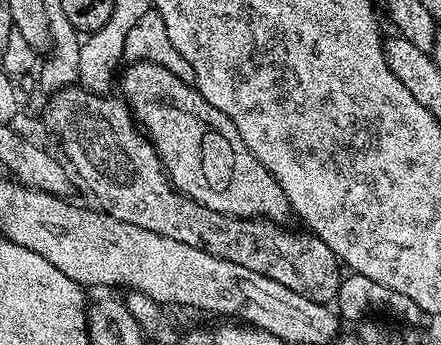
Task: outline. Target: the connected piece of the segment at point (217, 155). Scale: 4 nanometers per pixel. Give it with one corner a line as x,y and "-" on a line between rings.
133,62
124,65
121,70
121,82
123,78
123,91
121,97
131,107
132,115
141,127
142,133
155,146
155,151
163,160
163,169
167,171
172,186
191,199
199,202
205,208
213,212
229,214
232,218
266,218
268,222
286,223
292,217
293,211
285,192
281,192
281,184
249,152
249,148
241,140
233,120
225,116
205,96
201,96
194,89
192,83
173,76
167,68
161,68
161,64
149,64
148,62

